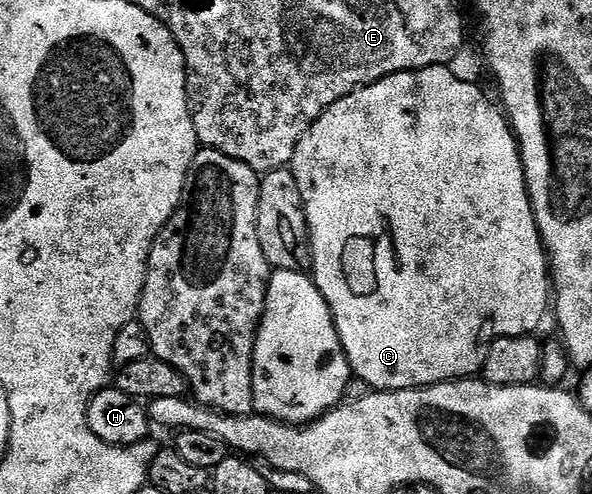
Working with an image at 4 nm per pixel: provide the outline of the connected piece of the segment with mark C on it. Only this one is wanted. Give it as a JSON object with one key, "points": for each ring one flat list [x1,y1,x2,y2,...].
{"points":[[433,65,429,69,412,69,406,73,396,73,390,77,379,79,327,107,315,123,311,123,308,131,299,139,295,147,295,155,291,162,291,168,295,175,295,183,299,187,299,195,303,199,305,218,309,228,309,256,311,258,311,276,327,303,327,307,333,316,334,327,337,329,338,339,341,341,342,351,346,360,349,361,349,368,352,376,366,380,373,391,392,391,395,389,421,389,424,385,441,385,444,381,459,381,472,378,480,374,483,364,483,354,493,341,498,337,523,337,536,334,537,328,541,325,545,313,551,309,551,270,547,264,547,254,544,245,541,244,541,233,535,223,533,208,529,202,529,192,525,186,525,172,521,162,521,151,517,148,517,139,513,135,512,128,502,110,496,104,493,105,485,98,485,93,477,85,464,81,452,73,452,68]]}

